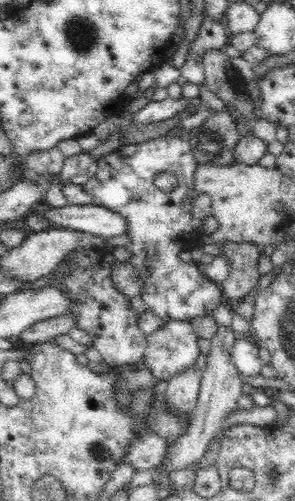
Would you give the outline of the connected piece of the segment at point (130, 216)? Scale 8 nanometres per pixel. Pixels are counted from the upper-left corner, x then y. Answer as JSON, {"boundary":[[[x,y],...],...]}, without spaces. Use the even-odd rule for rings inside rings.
{"boundary":[[[186,132],[177,137],[156,136],[142,143],[126,144],[101,158],[96,156],[98,170],[92,179],[83,184],[67,183],[62,188],[69,205],[104,207],[126,220],[126,231],[122,234],[128,236],[128,243],[124,248],[130,252],[128,263],[142,280],[139,296],[144,300],[146,311],[155,313],[164,322],[178,320],[191,323],[191,319],[195,317],[212,315],[212,310],[223,303],[221,288],[203,274],[201,265],[192,260],[184,262],[178,257],[181,251],[190,251],[199,245],[203,233],[201,223],[211,215],[211,200],[206,193],[199,193],[190,212],[186,212],[184,208],[186,201],[192,201],[190,195],[195,190],[194,169],[197,163],[188,137],[190,134]],[[158,171],[170,171],[172,175],[176,175],[179,186],[174,187],[170,193],[158,191],[154,187],[154,177]]]}

